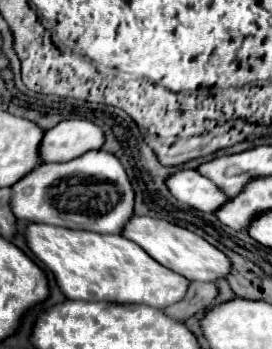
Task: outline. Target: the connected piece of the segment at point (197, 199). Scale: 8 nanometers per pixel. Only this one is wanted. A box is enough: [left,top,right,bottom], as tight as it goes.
[166,170,230,212]

